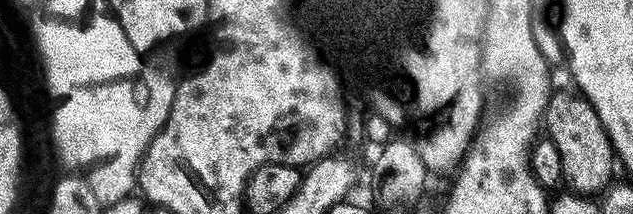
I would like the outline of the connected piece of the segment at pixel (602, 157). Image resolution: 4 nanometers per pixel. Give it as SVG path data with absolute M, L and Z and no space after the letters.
M555 89L551 93L546 109L542 112L544 134L556 146L562 161L562 177L565 185L573 193L587 196L598 196L615 181L616 155L614 145L610 142L596 108L581 93L570 90Z

